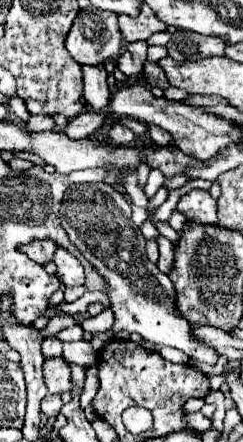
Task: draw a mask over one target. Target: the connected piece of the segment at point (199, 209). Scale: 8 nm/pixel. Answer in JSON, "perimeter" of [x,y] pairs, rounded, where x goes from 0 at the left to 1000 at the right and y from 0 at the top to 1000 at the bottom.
{"perimeter":[[[786,432],[745,446],[728,473],[770,491],[819,505],[893,505],[893,455],[852,432]]]}

